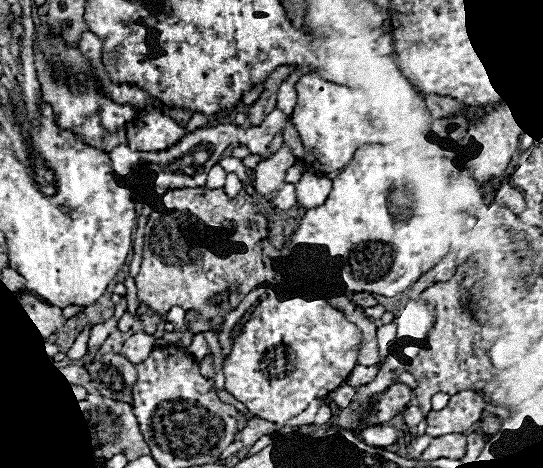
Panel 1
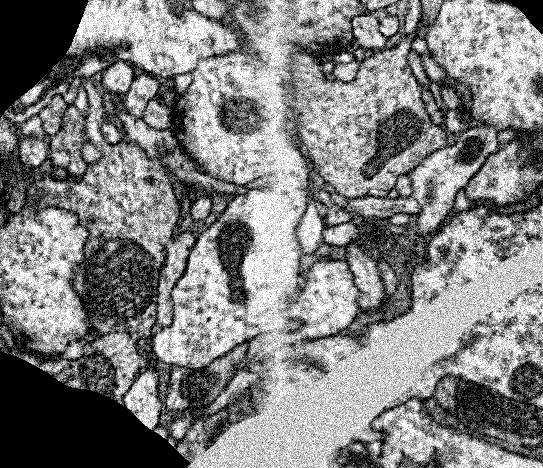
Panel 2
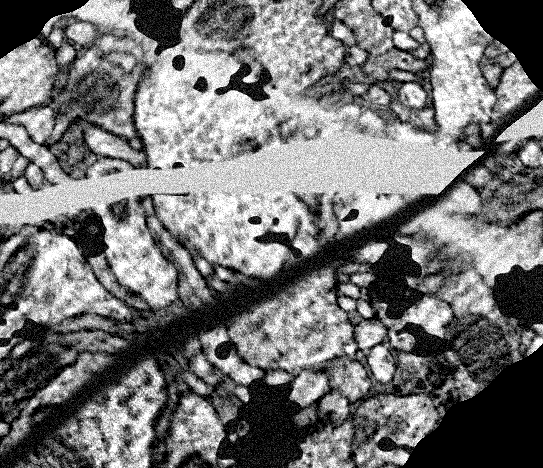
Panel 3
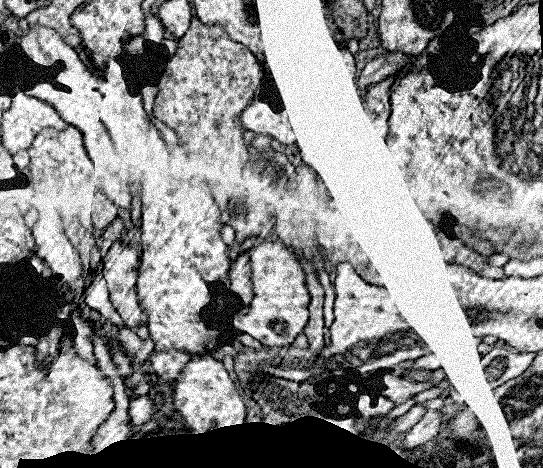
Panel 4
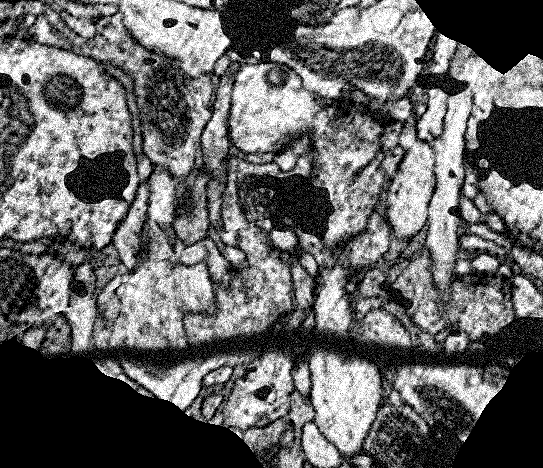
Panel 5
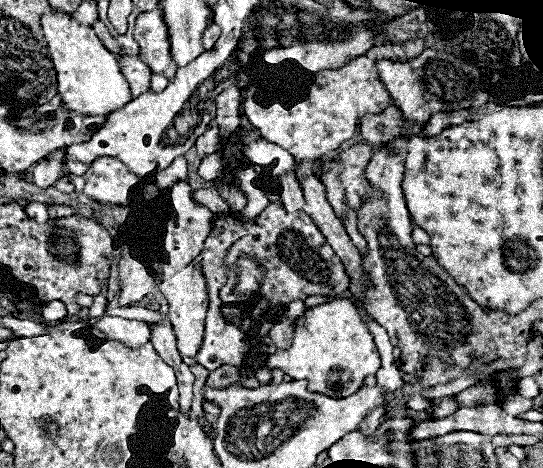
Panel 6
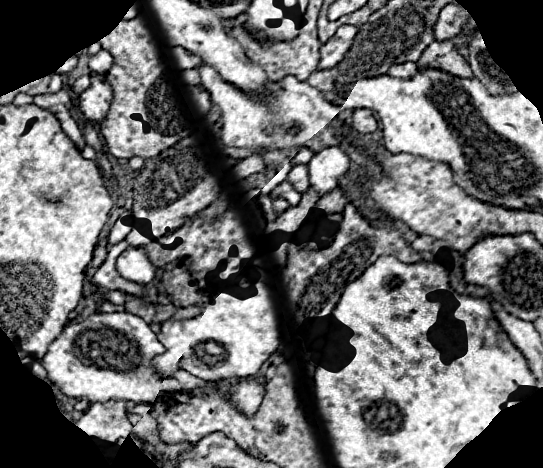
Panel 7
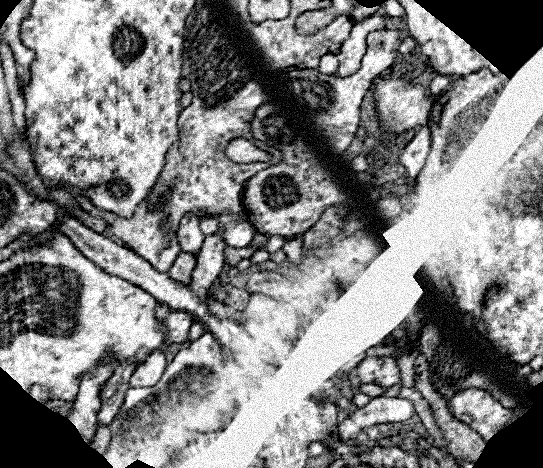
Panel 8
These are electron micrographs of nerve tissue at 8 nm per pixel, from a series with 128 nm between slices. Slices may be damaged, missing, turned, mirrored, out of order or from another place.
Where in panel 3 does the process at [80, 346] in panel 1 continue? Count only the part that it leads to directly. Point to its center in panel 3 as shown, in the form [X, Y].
[353, 380]

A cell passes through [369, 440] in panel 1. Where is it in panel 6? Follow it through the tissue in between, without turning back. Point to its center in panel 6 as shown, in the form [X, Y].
[47, 173]

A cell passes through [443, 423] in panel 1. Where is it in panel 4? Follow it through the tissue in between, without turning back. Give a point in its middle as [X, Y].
[7, 243]

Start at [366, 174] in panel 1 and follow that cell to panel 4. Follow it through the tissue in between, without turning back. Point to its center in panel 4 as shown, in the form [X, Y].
[183, 285]

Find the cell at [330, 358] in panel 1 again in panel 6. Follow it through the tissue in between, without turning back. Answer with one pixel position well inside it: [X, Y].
[107, 181]

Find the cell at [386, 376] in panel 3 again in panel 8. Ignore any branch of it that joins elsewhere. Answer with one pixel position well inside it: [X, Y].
[148, 372]

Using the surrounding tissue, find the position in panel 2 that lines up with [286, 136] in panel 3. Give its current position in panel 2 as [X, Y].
[218, 212]

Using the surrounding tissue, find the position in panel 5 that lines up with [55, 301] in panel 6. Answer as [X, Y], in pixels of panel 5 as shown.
[480, 271]

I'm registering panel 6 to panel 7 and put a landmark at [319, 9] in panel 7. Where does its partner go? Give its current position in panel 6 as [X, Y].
[109, 33]

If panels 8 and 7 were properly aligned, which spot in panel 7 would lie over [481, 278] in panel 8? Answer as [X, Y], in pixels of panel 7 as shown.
[65, 199]

